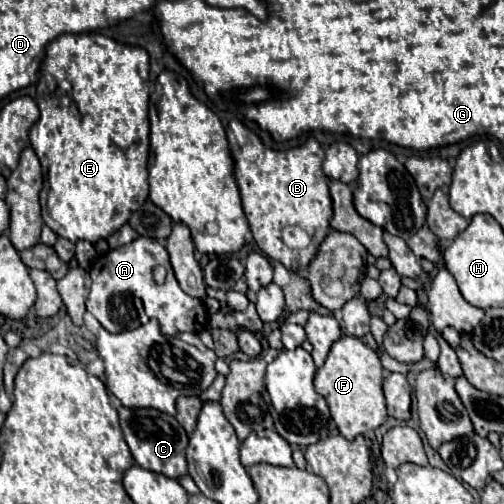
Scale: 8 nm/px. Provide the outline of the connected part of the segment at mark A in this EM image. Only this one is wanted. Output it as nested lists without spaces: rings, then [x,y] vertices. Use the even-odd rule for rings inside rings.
[[[139,236],[133,242],[119,246],[107,256],[101,256],[93,266],[91,266],[91,292],[87,298],[87,310],[101,322],[101,326],[111,332],[125,332],[139,328],[145,322],[145,314],[149,318],[157,318],[161,324],[161,332],[167,336],[175,336],[179,332],[201,332],[205,330],[207,324],[207,310],[201,300],[187,296],[171,270],[169,264],[169,254],[165,246],[161,246],[153,238]],[[155,266],[165,266],[167,270],[167,280],[163,286],[157,286],[153,282],[153,268]]]

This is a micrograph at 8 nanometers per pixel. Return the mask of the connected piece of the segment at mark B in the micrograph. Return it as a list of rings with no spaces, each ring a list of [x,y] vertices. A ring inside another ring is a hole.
[[[231,120],[227,126],[229,152],[233,158],[233,174],[241,192],[243,210],[249,220],[255,244],[265,256],[281,262],[289,272],[299,276],[307,274],[311,260],[315,258],[321,242],[329,234],[329,222],[333,216],[329,178],[323,174],[325,152],[315,138],[309,138],[303,146],[291,150],[271,150],[247,130],[239,120]],[[287,226],[301,226],[311,236],[311,244],[305,250],[293,250],[285,246],[281,232]]]

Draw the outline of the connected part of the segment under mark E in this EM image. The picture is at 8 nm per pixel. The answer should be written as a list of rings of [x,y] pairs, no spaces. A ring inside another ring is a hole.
[[[63,34],[55,38],[41,60],[39,68],[39,82],[37,82],[37,106],[41,110],[39,120],[29,130],[31,146],[41,162],[43,168],[43,188],[41,188],[41,216],[43,222],[61,238],[67,238],[69,242],[87,240],[91,244],[99,240],[107,240],[111,234],[115,234],[123,224],[129,222],[133,212],[147,200],[149,194],[149,182],[147,182],[147,156],[149,156],[149,118],[147,118],[147,104],[149,104],[149,56],[143,48],[135,46],[123,46],[103,34]]]

